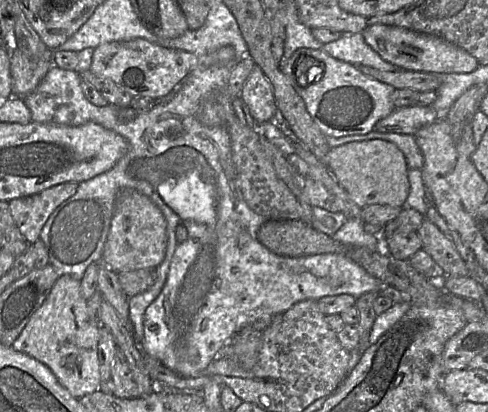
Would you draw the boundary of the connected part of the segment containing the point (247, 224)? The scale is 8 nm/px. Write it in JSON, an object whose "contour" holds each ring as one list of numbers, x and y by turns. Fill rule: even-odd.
{"contour":[[231,62,225,66,195,68,182,80,182,82,171,94,169,94,161,101,154,102,150,109,147,111,138,111,135,108,134,102,136,98,132,98,132,104,128,107,116,107,114,105,111,105,110,103,103,107,92,104,83,92,83,89,81,87,81,77,79,73,77,71,62,69,54,63,51,64,50,68,46,72,45,76,42,78,38,87,32,93,23,98,25,105,31,111,33,121,69,126,78,126,88,122,93,122,101,125,106,129,118,133,127,141,128,148,126,153,119,159,119,161,114,165,113,168,89,180,80,182,78,184,76,193,65,200,63,203,61,203,53,211,41,230,40,240,44,243,48,251,50,265,52,265,61,276,70,275,73,278,80,280,90,264,99,263,102,260,104,245,110,230,111,220,115,209,115,201,119,192,124,189,134,189,148,196,160,208,165,217,168,238,165,257,162,263,157,267,157,277,154,284,156,284,156,282,158,282,160,278,162,279,164,275,167,275,167,277,162,291,160,292,158,297,147,307,144,313,144,335,142,341,139,343,139,346,146,356,150,356,160,361,170,370,188,377,200,375,201,372,205,370,205,368,213,361,220,348,222,348,243,328,249,326,261,317,274,317,280,315,290,309,294,304,307,299,320,300,325,296,339,294,349,294,357,299,361,295,368,292,379,292,380,287,382,286,382,282,379,279,368,273,363,267,342,254,321,253,317,255,302,257,286,257,274,254,258,241,257,231,260,226,266,221,266,219,250,209,243,199,242,192,239,186,239,181,236,175,236,170,232,161,231,140,228,132,224,128,219,126,204,125,195,116,200,102,207,93,212,90,225,90,225,88,227,88,230,72,236,63,237,62],[120,114,135,118,131,121,123,122,120,120],[178,225,184,225,188,233,187,239,179,244,175,238,176,228]]}

